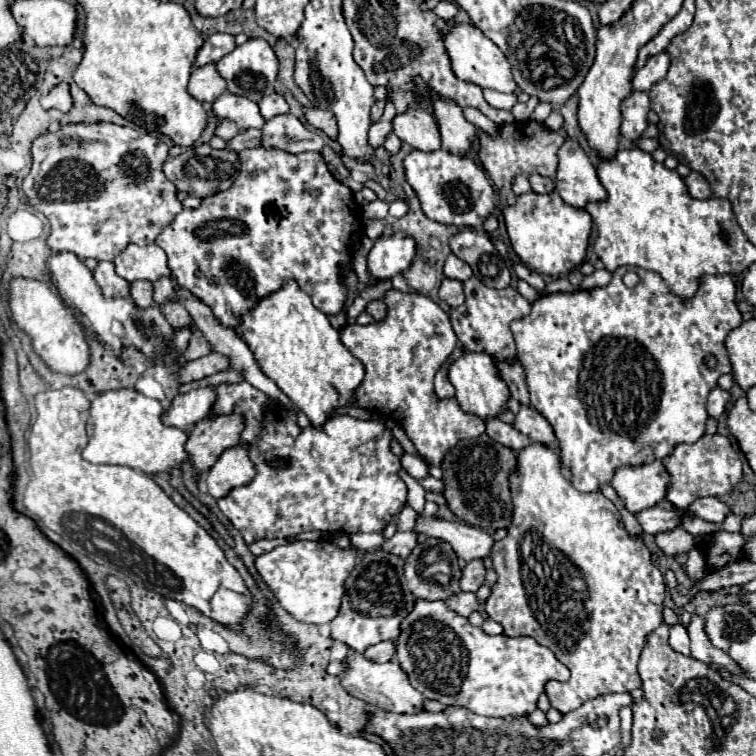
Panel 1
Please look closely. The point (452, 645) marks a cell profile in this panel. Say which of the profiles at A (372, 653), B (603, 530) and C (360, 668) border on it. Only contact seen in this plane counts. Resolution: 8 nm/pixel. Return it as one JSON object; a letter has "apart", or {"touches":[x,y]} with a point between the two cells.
{"A":{"touches":[395,650]},"B":{"touches":[551,651]},"C":{"touches":[408,679]}}

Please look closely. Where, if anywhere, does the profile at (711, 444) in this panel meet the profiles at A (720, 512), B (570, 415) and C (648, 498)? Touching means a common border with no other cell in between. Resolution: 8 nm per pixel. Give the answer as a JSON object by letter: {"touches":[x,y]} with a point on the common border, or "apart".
{"A":{"touches":[701,497]},"B":{"touches":[682,443]},"C":{"touches":[670,478]}}

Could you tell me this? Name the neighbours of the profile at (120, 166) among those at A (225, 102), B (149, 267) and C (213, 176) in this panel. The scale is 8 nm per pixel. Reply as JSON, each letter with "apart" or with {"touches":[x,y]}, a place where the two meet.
{"A":"apart","B":{"touches":[129,244]},"C":{"touches":[166,177]}}

